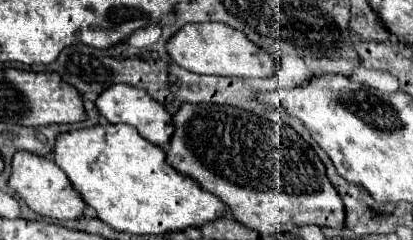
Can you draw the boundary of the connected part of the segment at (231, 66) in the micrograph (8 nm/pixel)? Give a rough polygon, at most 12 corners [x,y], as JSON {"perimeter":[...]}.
{"perimeter":[[189,23],[167,51],[219,77],[273,77],[277,61],[225,23]]}

